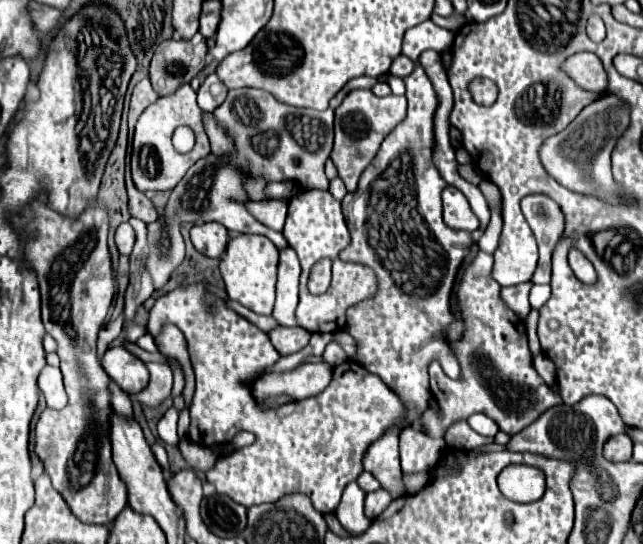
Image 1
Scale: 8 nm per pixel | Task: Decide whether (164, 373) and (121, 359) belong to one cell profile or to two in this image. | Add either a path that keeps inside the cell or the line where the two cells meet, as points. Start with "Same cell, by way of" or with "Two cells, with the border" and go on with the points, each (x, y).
Two cells, with the border (130, 394), (142, 391), (142, 389), (145, 389), (145, 386), (149, 383), (150, 372), (148, 371), (146, 364)

